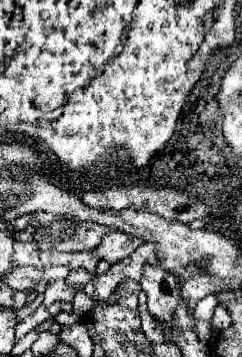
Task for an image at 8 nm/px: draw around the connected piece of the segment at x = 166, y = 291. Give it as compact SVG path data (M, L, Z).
M146 266L140 278L140 284L142 284L142 290L148 294L150 314L160 324L170 328L170 332L176 330L180 334L180 330L176 328L176 308L182 302L178 280L162 268Z

